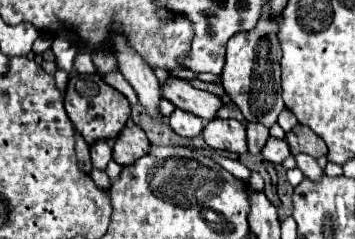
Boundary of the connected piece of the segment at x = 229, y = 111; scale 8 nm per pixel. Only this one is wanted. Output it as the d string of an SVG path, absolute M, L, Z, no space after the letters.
M232 103L232 106L222 106L217 112L216 118L218 119L237 119L238 121L243 121L244 116L238 107Z

